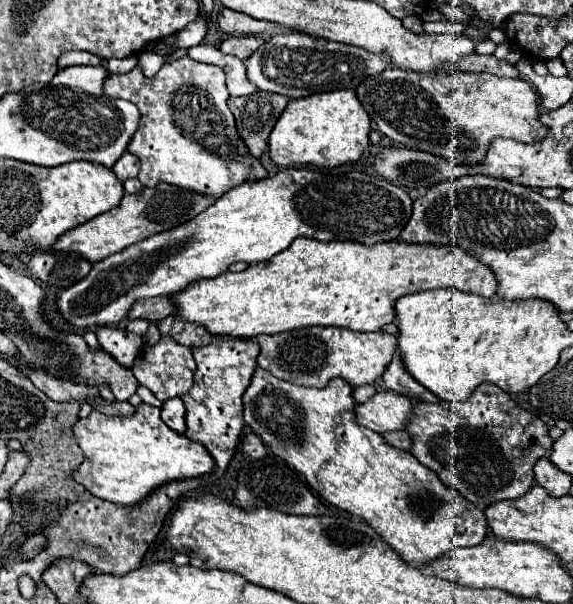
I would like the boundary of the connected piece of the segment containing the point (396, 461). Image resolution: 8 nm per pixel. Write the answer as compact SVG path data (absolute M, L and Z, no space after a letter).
M258 368L244 392L244 420L254 434L258 434L278 458L296 468L320 498L340 510L360 516L368 526L372 526L404 562L426 566L436 558L442 558L448 550L480 544L488 534L484 512L472 502L460 498L410 452L388 446L380 434L360 426L354 420L354 406L352 386L342 378L330 380L326 388L318 390L282 382L270 372Z

